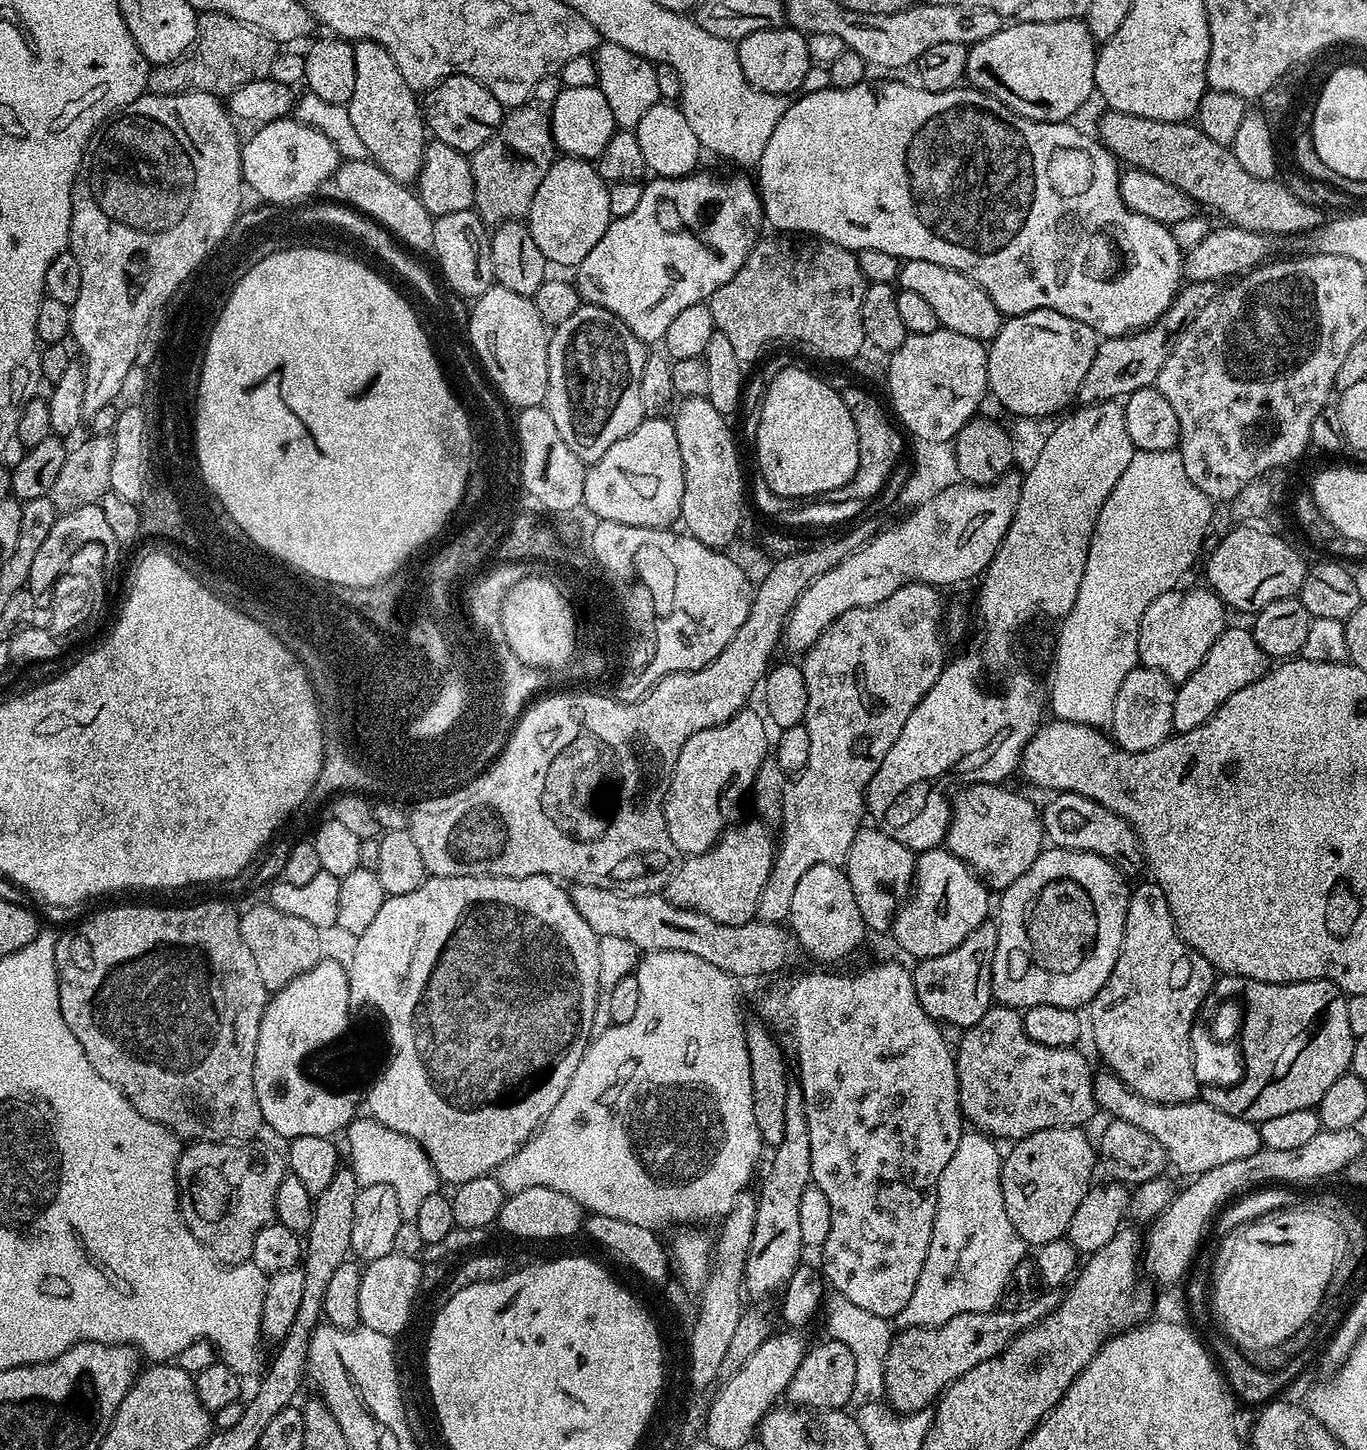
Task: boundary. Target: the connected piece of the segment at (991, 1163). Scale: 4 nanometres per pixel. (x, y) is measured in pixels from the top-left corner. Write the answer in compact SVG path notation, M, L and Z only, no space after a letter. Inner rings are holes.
M968 1130L963 1133L958 1142L958 1150L946 1162L946 1170L938 1178L938 1202L936 1203L936 1213L934 1214L934 1230L930 1234L930 1250L926 1254L926 1262L922 1266L922 1274L914 1286L914 1294L910 1294L910 1300L906 1303L905 1308L894 1318L894 1324L897 1329L906 1328L937 1328L950 1318L958 1314L970 1314L971 1312L991 1312L997 1307L1000 1295L1008 1288L1008 1283L1012 1280L1012 1275L1016 1272L1016 1267L1024 1260L1024 1251L1026 1245L1023 1238L1014 1230L1014 1222L1010 1222L1010 1214L1006 1214L1006 1202L1002 1198L1002 1182L1000 1181L1000 1166L1002 1163L1002 1152L999 1152L997 1141L993 1137L979 1131Z

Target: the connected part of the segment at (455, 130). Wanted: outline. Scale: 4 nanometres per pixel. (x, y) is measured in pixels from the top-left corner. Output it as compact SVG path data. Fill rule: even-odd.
M445 76L423 93L422 115L427 131L435 139L446 142L446 146L454 146L454 150L471 154L477 152L498 130L506 110L498 98L482 86L482 82L474 82L474 78L465 76Z

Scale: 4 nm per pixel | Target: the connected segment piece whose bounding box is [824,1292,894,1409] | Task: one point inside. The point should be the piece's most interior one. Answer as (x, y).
(868, 1336)

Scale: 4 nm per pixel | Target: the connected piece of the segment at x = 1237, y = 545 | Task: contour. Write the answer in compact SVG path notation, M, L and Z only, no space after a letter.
M1236 526L1220 540L1220 545L1208 556L1208 565L1204 568L1207 587L1215 592L1229 609L1237 608L1240 612L1255 614L1270 602L1278 602L1287 596L1299 593L1306 563L1283 540L1272 532L1259 532L1256 528Z

